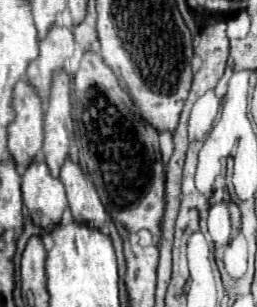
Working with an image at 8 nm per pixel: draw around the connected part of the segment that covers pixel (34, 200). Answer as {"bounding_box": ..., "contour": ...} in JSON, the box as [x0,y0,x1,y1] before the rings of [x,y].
{"bounding_box":[23,161,67,227],"contour":[[[31,161],[23,173],[23,203],[29,217],[47,227],[49,223],[59,223],[67,207],[65,187],[61,179],[53,177],[45,161]]]}

